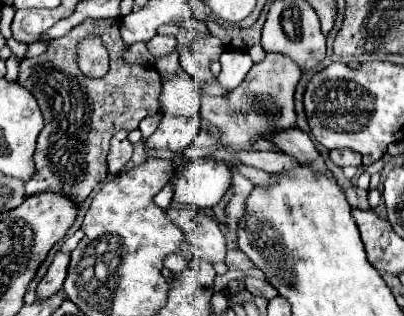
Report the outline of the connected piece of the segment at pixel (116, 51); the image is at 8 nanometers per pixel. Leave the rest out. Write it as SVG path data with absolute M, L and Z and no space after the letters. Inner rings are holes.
M87 18L65 36L51 40L41 56L21 60L17 82L33 92L45 120L33 154L37 176L25 184L25 196L57 192L81 204L107 176L105 156L109 152L109 136L117 130L135 130L145 116L159 112L159 72L141 64L125 64L123 52L127 48L129 44L123 42L117 20ZM85 34L97 34L109 50L111 68L103 78L87 78L77 68L77 42Z

